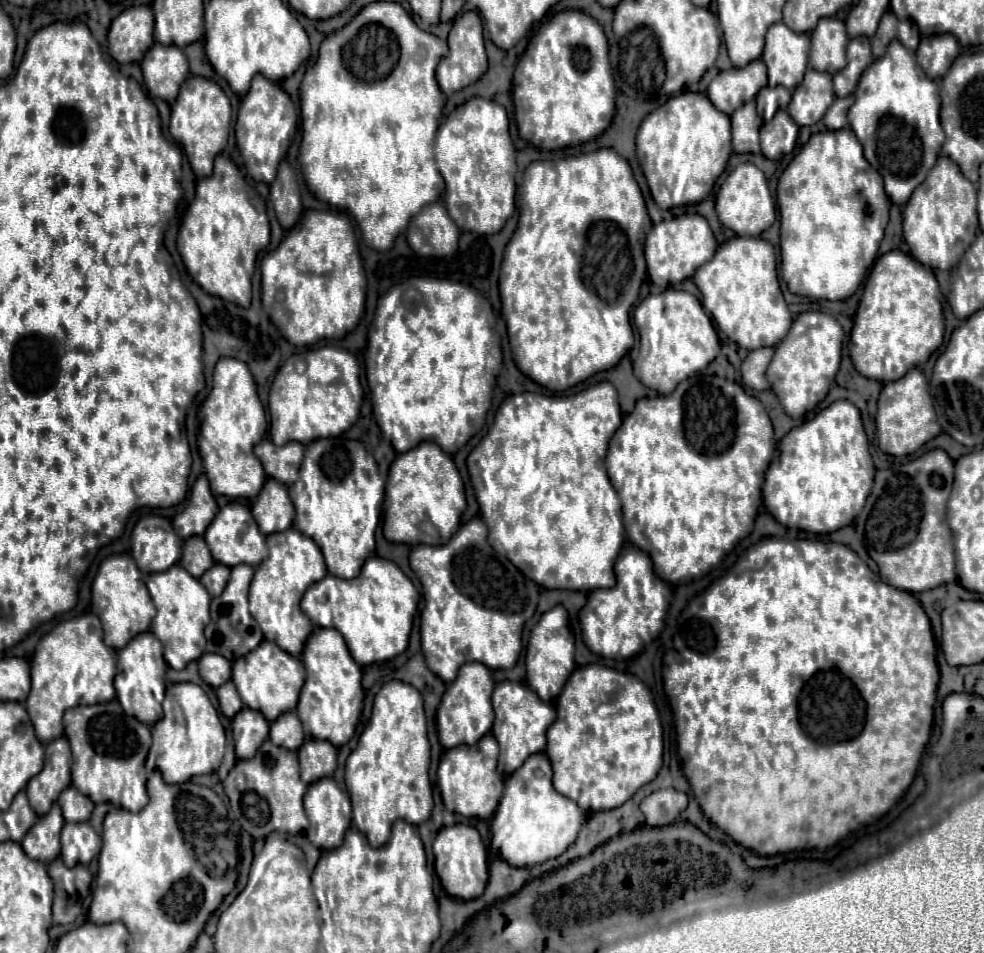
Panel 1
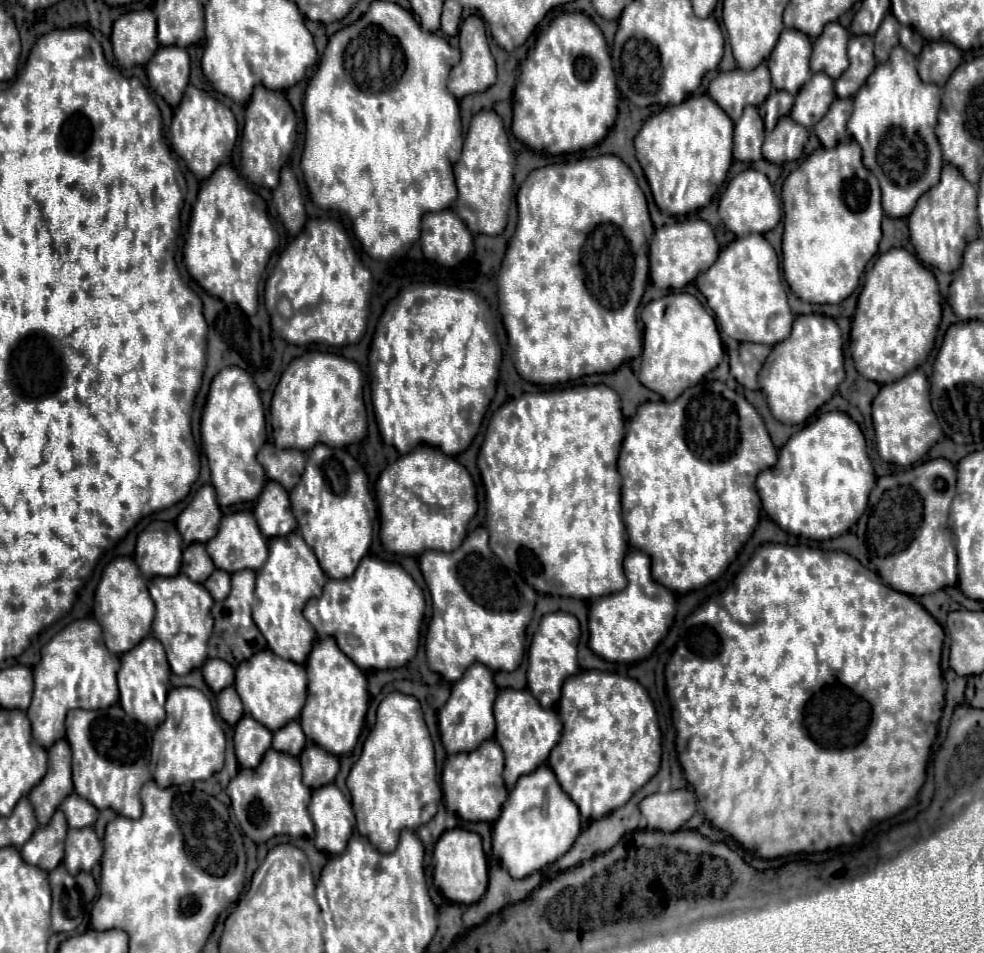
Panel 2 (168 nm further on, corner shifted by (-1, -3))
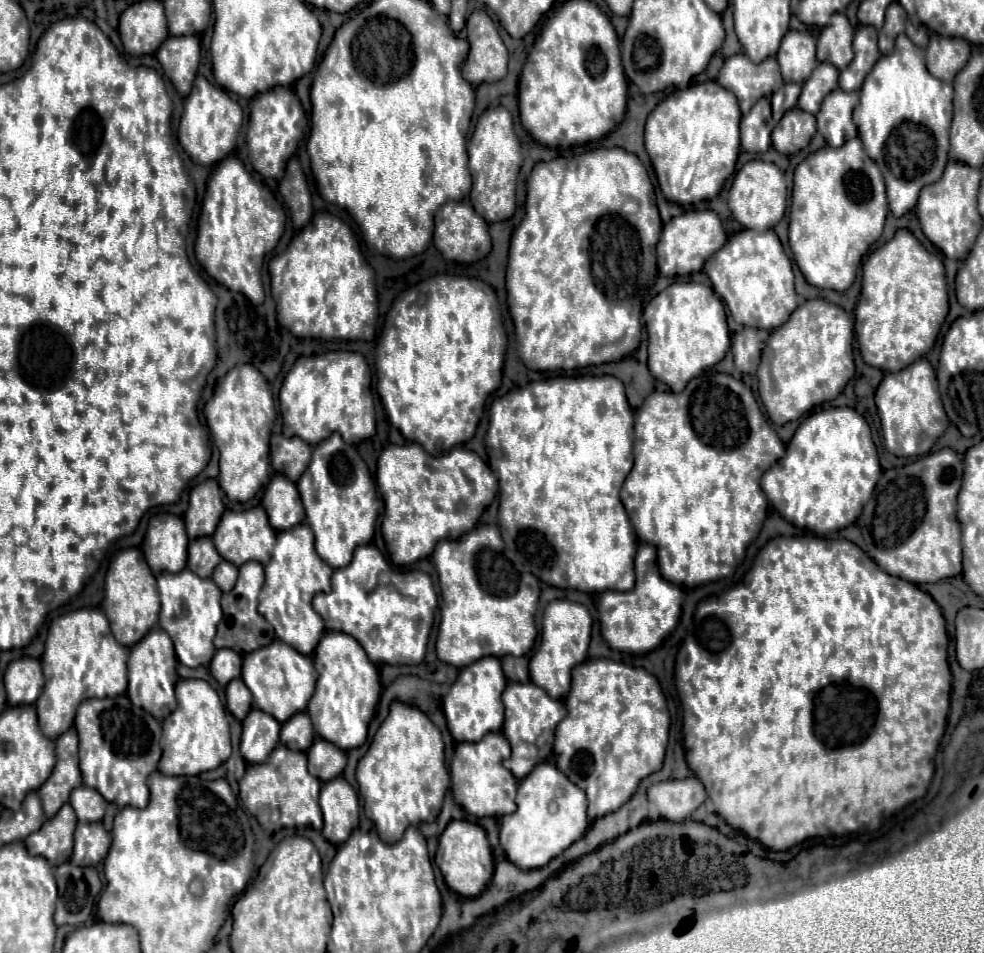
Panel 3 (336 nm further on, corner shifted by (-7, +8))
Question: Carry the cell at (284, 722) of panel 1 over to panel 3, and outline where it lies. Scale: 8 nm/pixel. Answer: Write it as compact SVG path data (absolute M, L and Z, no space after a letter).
M299 712L293 720L287 720L281 726L281 742L293 750L305 752L313 742L313 726L307 712Z

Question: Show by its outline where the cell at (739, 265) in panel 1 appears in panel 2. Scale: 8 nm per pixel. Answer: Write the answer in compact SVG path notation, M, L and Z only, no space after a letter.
M763 235L735 239L719 253L717 261L697 277L697 287L713 309L723 333L737 341L775 345L791 333L793 313L779 275L779 259Z

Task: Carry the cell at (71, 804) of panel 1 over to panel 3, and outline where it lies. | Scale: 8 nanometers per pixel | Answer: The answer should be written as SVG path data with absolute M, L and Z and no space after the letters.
M79 786L71 792L71 802L69 802L79 818L79 822L101 822L107 800L93 788L89 786Z

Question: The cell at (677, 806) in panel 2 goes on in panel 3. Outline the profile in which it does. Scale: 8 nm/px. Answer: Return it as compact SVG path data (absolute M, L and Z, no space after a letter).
M689 776L683 780L657 782L657 784L649 786L647 796L649 796L649 802L657 808L661 818L671 820L671 822L683 822L687 816L691 816L691 812L695 812L705 802L705 788L697 776Z

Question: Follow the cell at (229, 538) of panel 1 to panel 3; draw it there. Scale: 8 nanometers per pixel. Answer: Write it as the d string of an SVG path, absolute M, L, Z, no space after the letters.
M255 506L248 510L233 512L227 510L225 516L221 516L221 524L217 526L217 532L213 534L213 542L217 552L221 552L221 556L229 562L233 562L235 566L241 566L249 560L267 564L273 544L275 544L275 530L269 530L269 520L265 516L265 510L261 506Z

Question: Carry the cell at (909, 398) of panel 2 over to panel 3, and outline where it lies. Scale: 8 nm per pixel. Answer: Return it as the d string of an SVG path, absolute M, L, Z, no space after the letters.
M921 358L895 374L885 374L875 392L875 404L881 418L885 446L895 456L921 456L927 454L937 438L945 432L949 420L941 408L941 396L933 366Z

